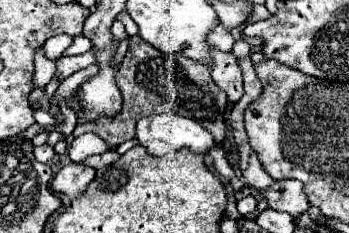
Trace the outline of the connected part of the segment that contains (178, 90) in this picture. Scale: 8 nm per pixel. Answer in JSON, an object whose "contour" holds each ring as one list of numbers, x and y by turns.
{"contour":[[131,36,129,38,129,50,125,54,123,66,119,66,115,74,117,86,123,96,123,106,121,112,117,112,113,118,99,118,99,120,85,120,83,106,79,104,79,92,67,98,67,106,71,106,77,112,79,124,73,132,73,136,85,134,85,132,95,132,103,140,109,142,111,148,123,144,125,140,135,138,135,122,139,118,151,116,151,114,161,114,161,112,173,112,181,114,185,118,191,118,199,122,203,128,207,128,215,144,221,146,225,142,225,110,227,110,227,94,213,82,211,72,205,64,199,64,195,60,189,60,181,54,163,54,151,44,143,42,141,36]]}

